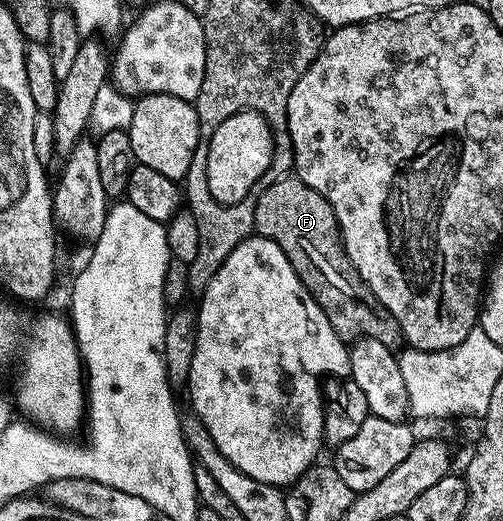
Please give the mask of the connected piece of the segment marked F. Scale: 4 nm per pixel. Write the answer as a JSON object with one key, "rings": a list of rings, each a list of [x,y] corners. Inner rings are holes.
{"rings":[[[297,177],[279,179],[275,184],[270,185],[257,201],[255,231],[267,239],[277,241],[277,245],[281,245],[281,253],[285,253],[285,257],[307,253],[307,263],[311,269],[305,269],[305,273],[301,276],[301,281],[305,286],[315,285],[317,289],[312,289],[312,291],[323,291],[327,295],[325,299],[333,299],[331,295],[337,295],[337,299],[345,299],[345,301],[349,299],[347,303],[325,303],[333,313],[337,313],[335,317],[329,317],[329,321],[343,340],[353,341],[353,331],[363,329],[363,325],[355,325],[357,307],[361,305],[361,309],[363,307],[375,309],[371,313],[373,317],[371,317],[369,325],[365,325],[365,327],[369,327],[367,333],[373,333],[373,339],[382,343],[389,341],[389,348],[395,349],[400,346],[403,334],[397,321],[392,315],[385,315],[381,309],[377,309],[377,297],[369,297],[370,290],[361,282],[353,261],[347,260],[347,254],[343,248],[343,238],[337,225],[337,217],[329,205],[329,201],[325,201],[325,197],[321,197],[321,193],[309,189],[309,185],[305,185]],[[336,263],[341,263],[345,268],[345,277],[332,270]]]}

